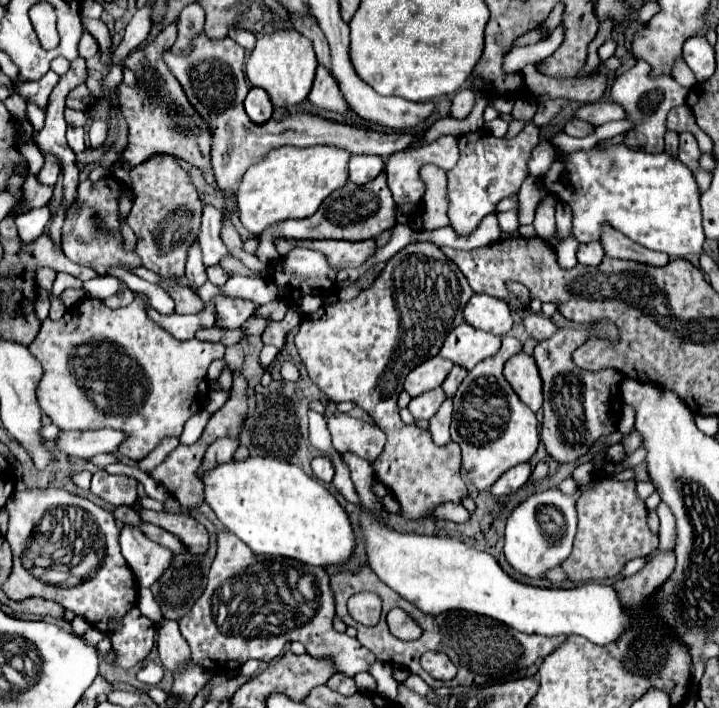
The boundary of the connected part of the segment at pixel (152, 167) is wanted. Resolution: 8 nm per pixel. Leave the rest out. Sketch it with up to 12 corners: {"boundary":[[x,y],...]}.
{"boundary":[[178,157],[130,171],[128,225],[176,313],[202,311],[178,281],[202,201]]}

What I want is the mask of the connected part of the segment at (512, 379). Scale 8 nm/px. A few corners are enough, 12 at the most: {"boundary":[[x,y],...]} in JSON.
{"boundary":[[518,353],[504,377],[534,413],[544,401],[542,379],[532,355]]}

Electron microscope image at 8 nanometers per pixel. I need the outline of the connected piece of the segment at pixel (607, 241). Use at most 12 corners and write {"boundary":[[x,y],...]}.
{"boundary":[[604,227],[606,257],[666,265],[668,255],[632,243],[614,227]]}

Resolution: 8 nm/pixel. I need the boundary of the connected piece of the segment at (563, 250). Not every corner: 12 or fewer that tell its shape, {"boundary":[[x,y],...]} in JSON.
{"boundary":[[566,239],[556,247],[558,263],[564,269],[576,265],[576,239]]}

